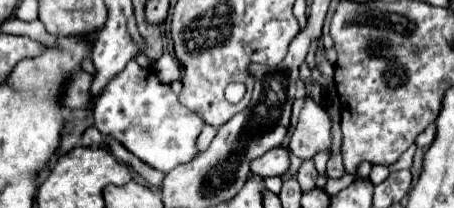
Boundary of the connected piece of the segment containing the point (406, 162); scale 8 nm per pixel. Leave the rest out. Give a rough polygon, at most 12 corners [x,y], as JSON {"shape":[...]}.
{"shape":[[413,143],[389,166],[390,171],[410,169],[417,145]]}

